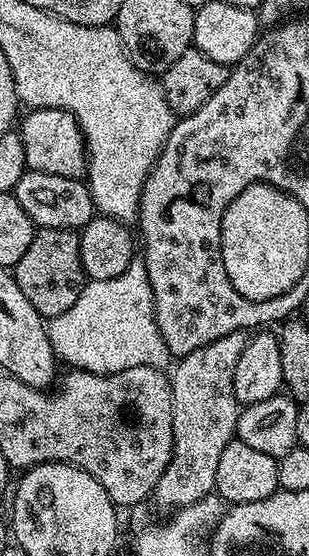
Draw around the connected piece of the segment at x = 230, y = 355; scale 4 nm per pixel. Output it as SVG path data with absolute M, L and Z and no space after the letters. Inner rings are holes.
M246 332L221 335L205 347L178 358L175 373L170 374L173 395L173 455L155 485L153 501L163 509L178 511L196 505L215 493L217 462L225 447L236 440L235 428L241 408L233 391L233 371L245 351Z

